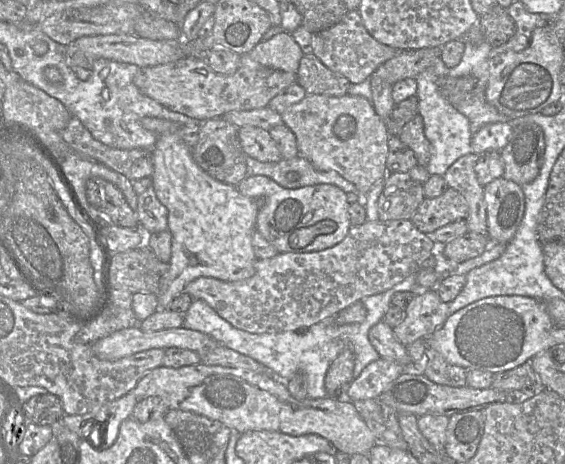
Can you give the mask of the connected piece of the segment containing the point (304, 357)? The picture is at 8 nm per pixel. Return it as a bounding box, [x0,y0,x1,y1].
[183,300,360,398]

